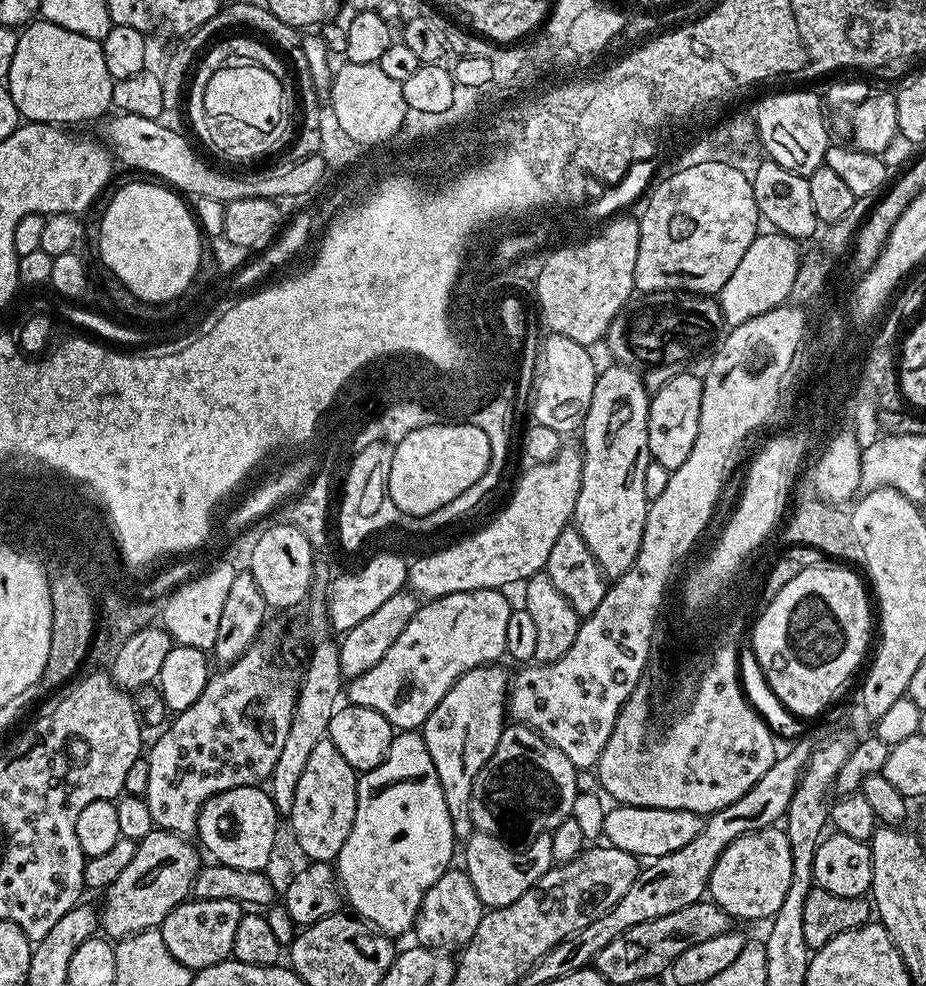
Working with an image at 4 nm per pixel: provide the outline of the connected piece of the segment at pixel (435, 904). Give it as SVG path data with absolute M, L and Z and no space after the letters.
M456 866L449 867L438 878L438 882L426 890L426 898L422 898L422 906L418 906L414 925L415 943L436 952L459 953L470 942L470 938L474 938L474 930L478 930L478 922L482 922L485 911L484 903L478 898L478 890L474 890L474 882L470 882L468 873Z

